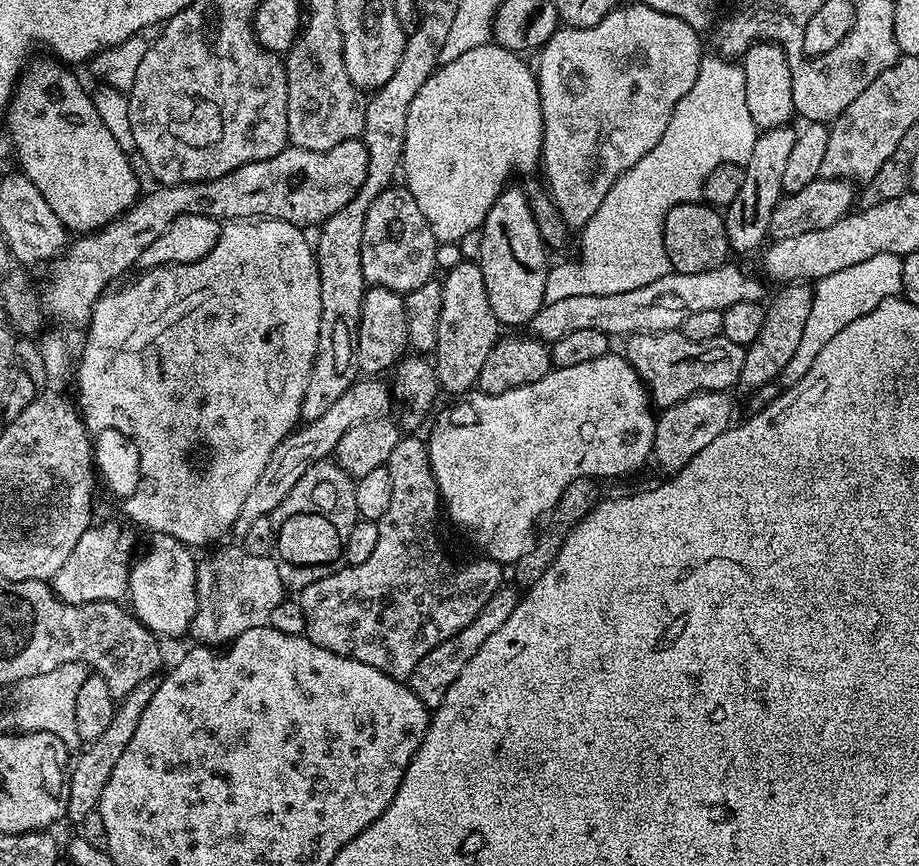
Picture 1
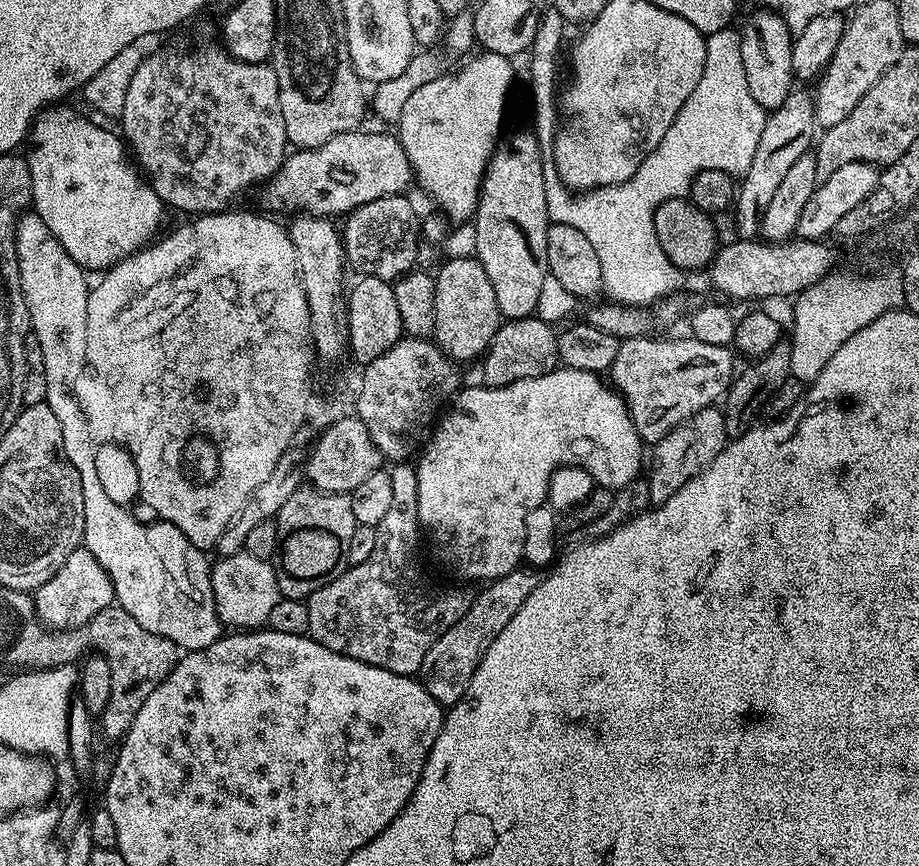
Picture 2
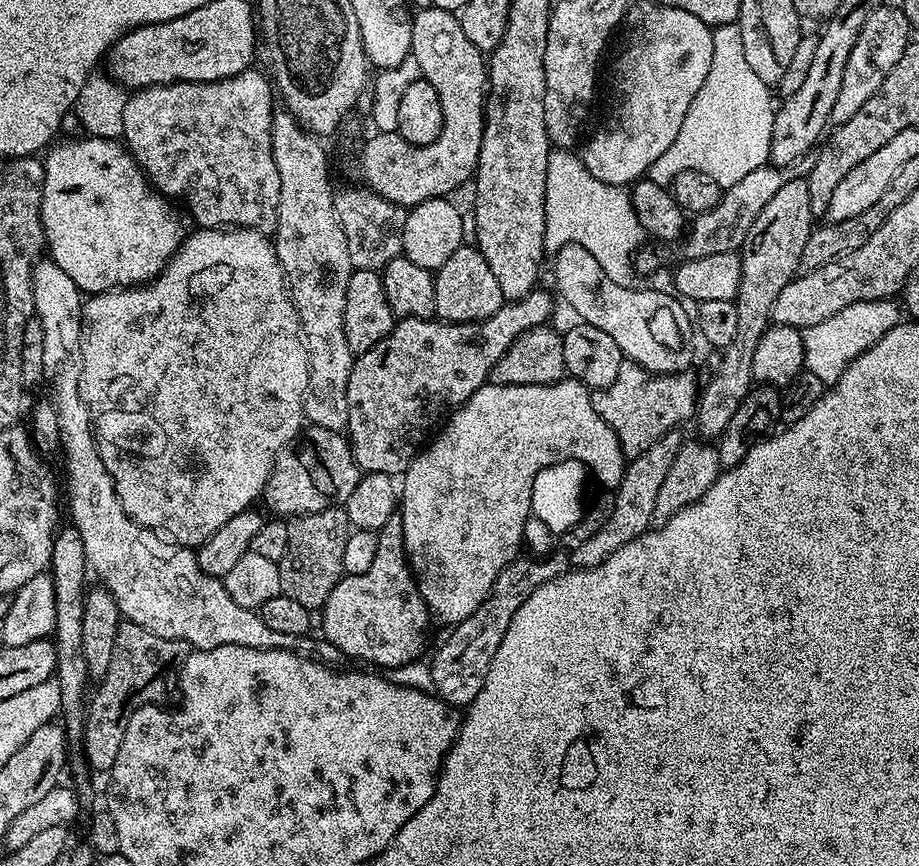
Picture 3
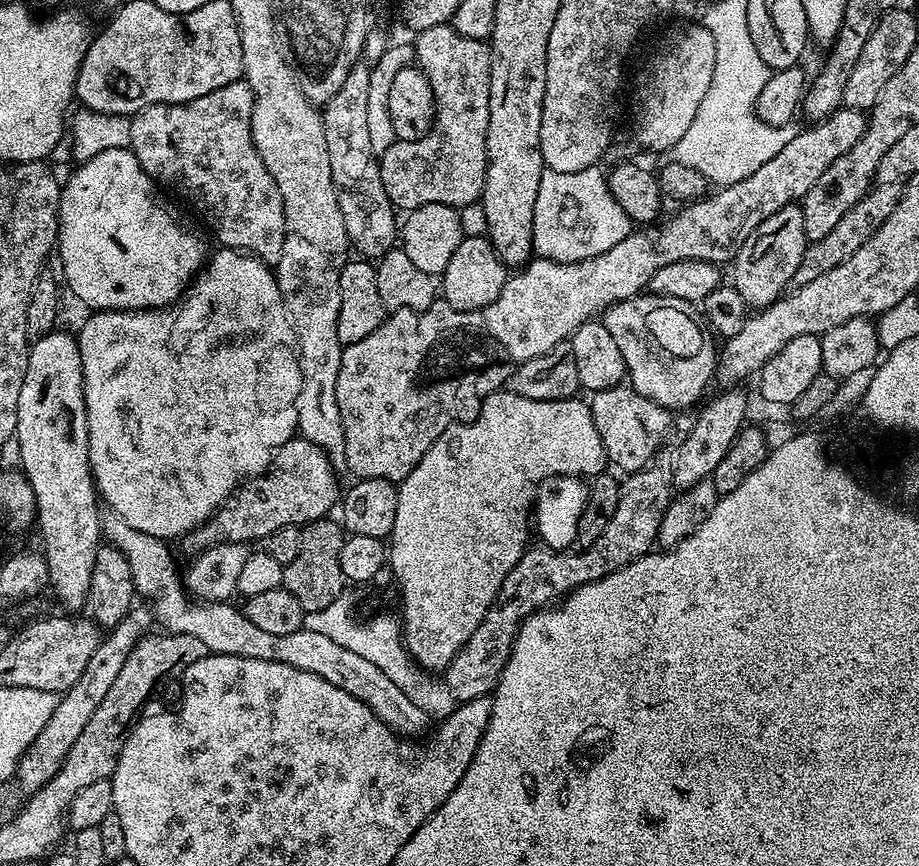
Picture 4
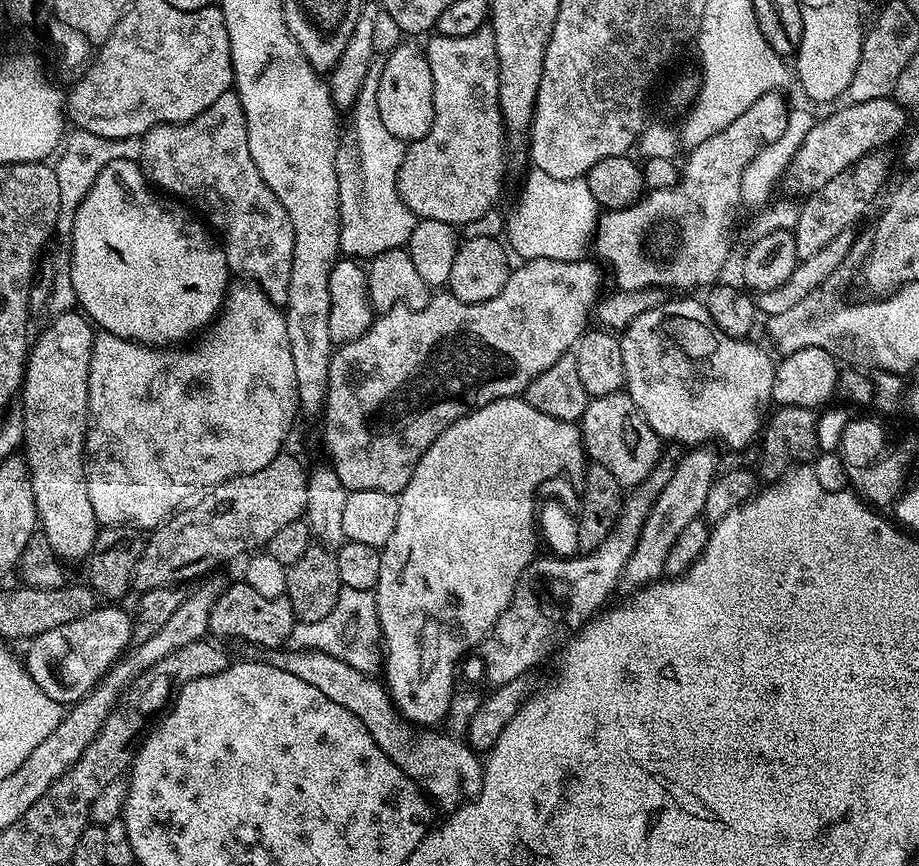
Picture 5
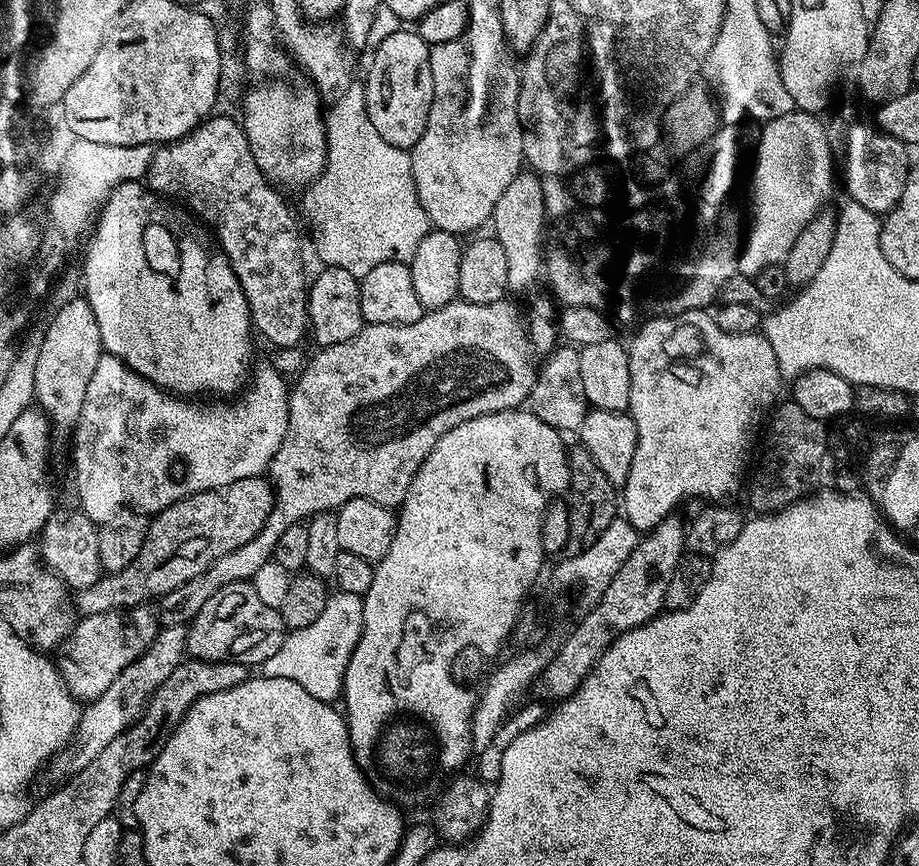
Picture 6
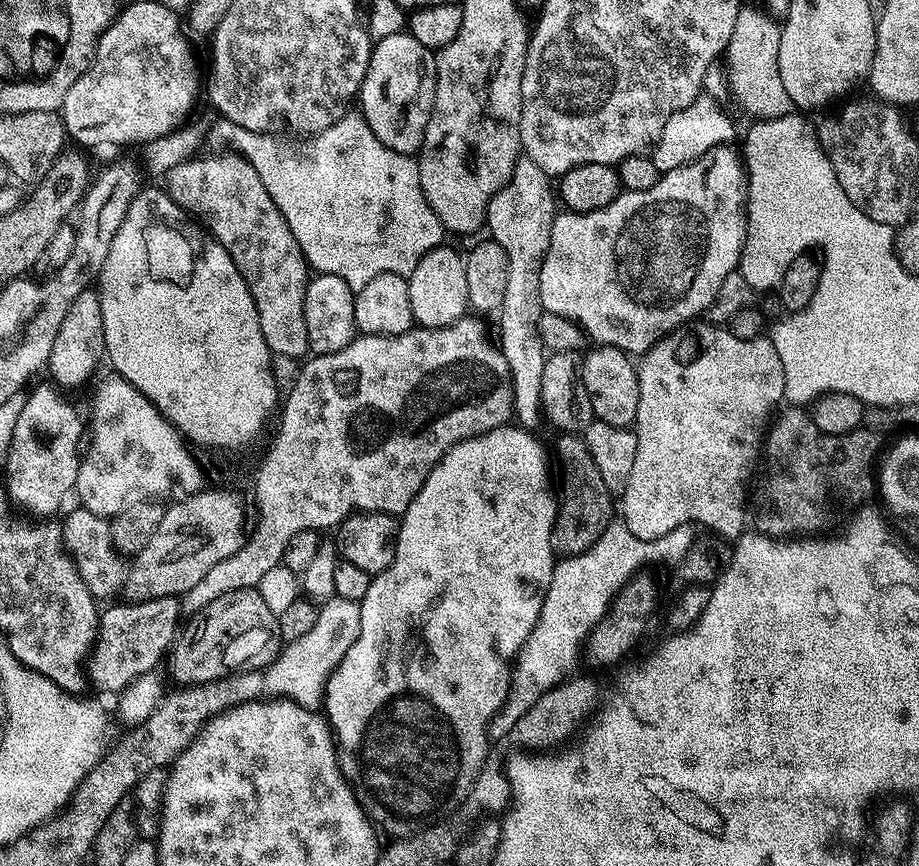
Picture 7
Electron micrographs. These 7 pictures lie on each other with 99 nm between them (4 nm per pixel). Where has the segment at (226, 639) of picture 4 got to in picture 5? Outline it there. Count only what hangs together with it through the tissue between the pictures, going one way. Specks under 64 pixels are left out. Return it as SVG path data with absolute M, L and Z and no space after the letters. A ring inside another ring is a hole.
M288 650L283 653L282 666L290 674L298 674L302 682L318 686L326 698L346 706L368 727L368 732L376 739L376 744L387 756L402 769L405 774L416 781L430 797L431 803L444 814L451 814L480 795L484 781L484 760L463 739L441 734L431 736L431 731L424 730L421 736L415 736L411 727L403 723L395 724L390 711L390 697L385 685L371 680L368 674L355 669L354 666L317 651ZM288 652L288 653L287 653ZM388 708L389 712L388 713ZM392 715L392 716L391 716ZM408 727L408 728L403 728ZM440 807L440 808L439 808Z

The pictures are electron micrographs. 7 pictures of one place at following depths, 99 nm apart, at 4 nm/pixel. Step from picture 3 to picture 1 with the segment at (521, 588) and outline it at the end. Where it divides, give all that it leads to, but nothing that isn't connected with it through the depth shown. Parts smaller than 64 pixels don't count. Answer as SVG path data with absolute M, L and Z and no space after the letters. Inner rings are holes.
M501 587L500 591L494 594L494 598L490 598L490 602L484 604L484 609L478 614L478 618L474 618L474 622L470 622L470 626L446 638L438 646L434 646L434 650L430 650L430 654L426 654L422 662L418 662L418 666L414 666L412 673L407 676L408 687L414 694L418 694L418 698L429 710L435 710L442 702L442 698L446 698L446 690L450 690L458 674L466 670L466 662L470 662L470 658L474 658L474 654L482 650L482 642L486 642L486 638L490 638L494 630L502 630L502 622L506 622L506 618L514 614L521 593L515 587L512 587L513 589L508 587Z

